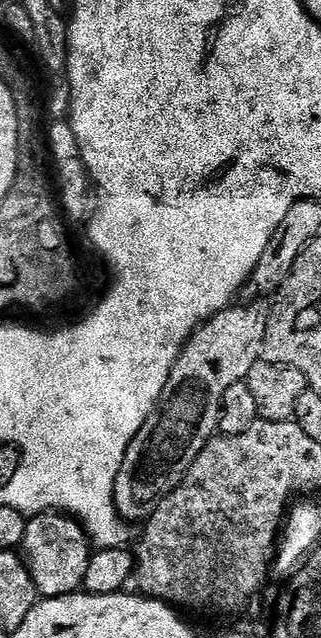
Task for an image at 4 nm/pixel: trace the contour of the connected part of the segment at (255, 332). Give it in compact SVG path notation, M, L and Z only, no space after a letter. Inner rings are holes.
M238 302L217 312L190 337L178 356L157 406L144 422L140 434L132 438L120 474L116 474L114 505L123 520L149 520L154 505L176 490L192 462L196 462L200 450L219 435L224 393L236 386L236 382L245 380L252 366L263 359L269 321L267 305Z

